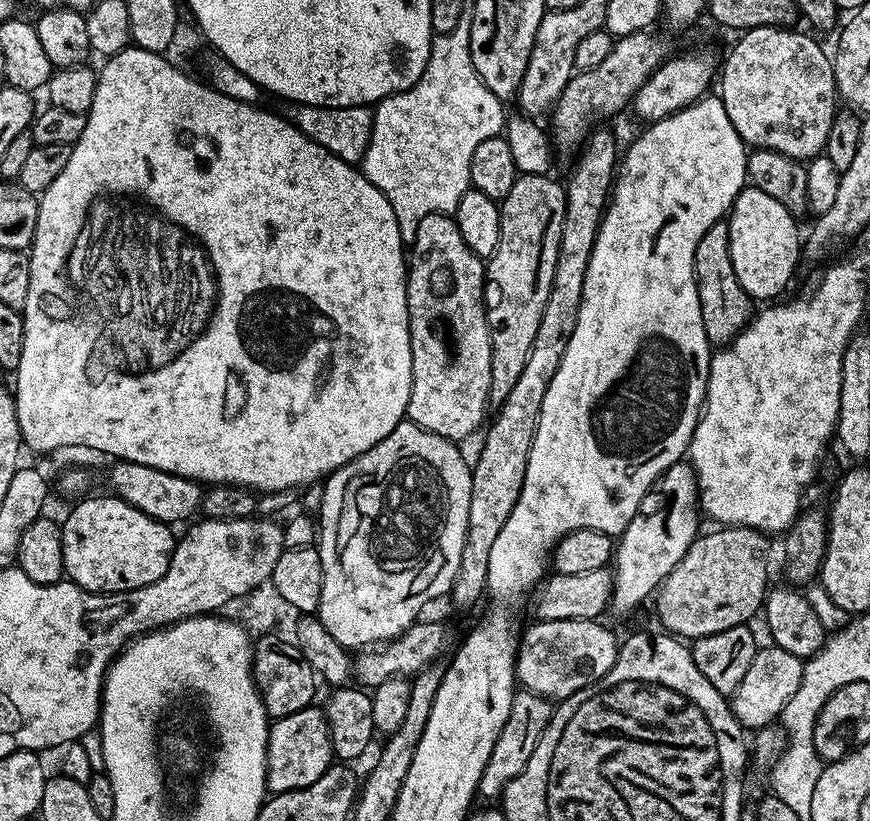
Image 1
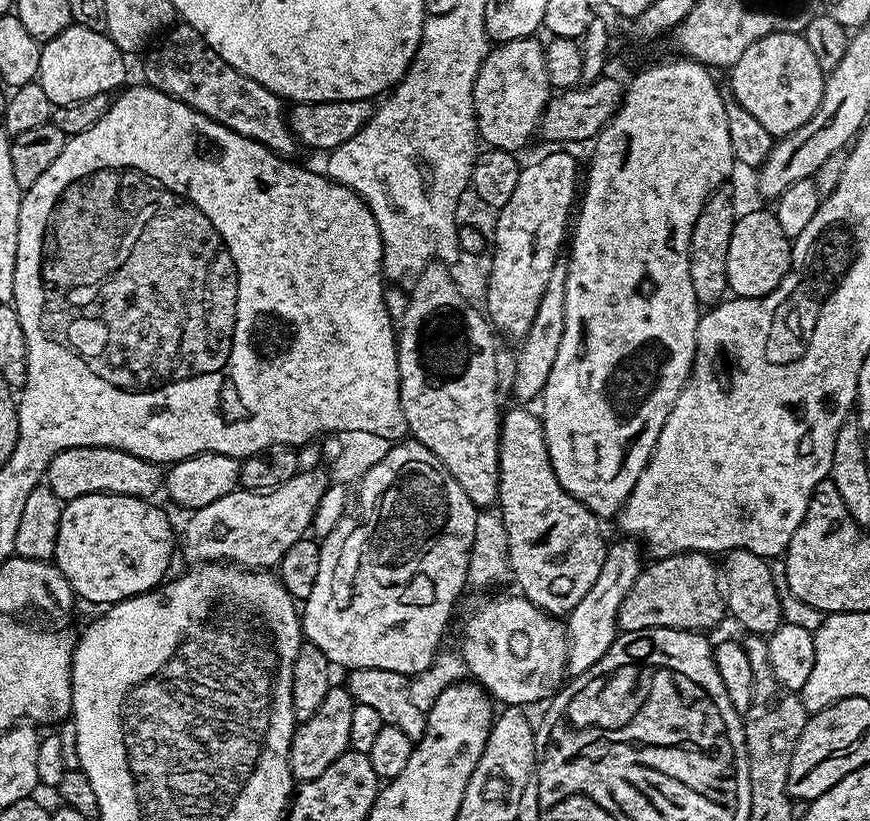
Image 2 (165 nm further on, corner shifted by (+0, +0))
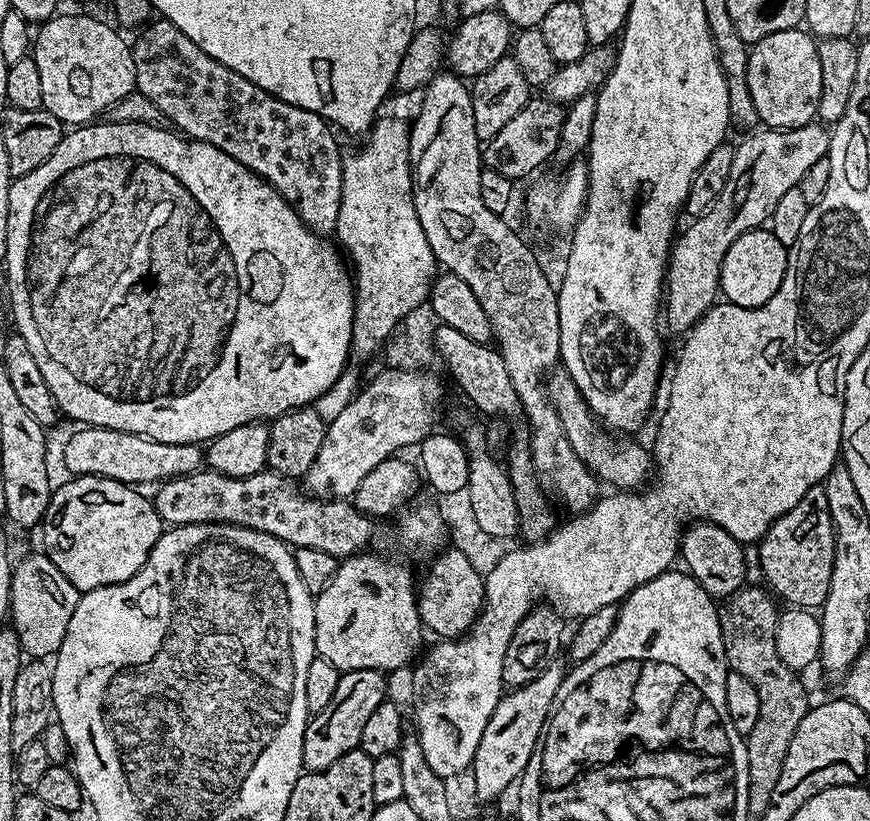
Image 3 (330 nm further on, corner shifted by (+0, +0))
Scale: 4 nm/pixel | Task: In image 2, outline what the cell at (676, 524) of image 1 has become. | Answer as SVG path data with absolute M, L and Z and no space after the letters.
M620 538L617 544L613 543L606 554L606 562L602 562L602 574L598 574L598 582L590 586L586 598L582 598L582 602L578 602L578 606L574 606L574 610L568 613L566 627L569 677L580 676L590 670L590 666L594 666L594 662L598 662L598 658L602 658L602 654L606 654L615 642L618 635L618 606L622 606L622 598L626 598L630 586L634 586L642 570L640 552L642 556L641 545L635 539Z

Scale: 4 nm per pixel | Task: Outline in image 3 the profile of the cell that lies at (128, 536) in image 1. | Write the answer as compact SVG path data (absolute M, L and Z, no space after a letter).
M72 476L64 485L57 487L48 503L48 509L42 521L44 528L44 555L66 574L66 578L83 594L95 588L105 588L111 584L121 584L132 576L148 560L150 550L158 542L162 531L160 515L156 513L155 503L143 496L143 491L133 485L123 484L101 476Z

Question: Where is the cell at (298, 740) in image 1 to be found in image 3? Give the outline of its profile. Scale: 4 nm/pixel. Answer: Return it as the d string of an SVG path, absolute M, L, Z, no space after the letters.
M354 670L341 675L338 690L334 690L334 698L330 698L326 710L315 713L309 719L304 731L302 758L307 771L326 770L334 766L334 762L338 762L342 754L360 747L365 722L370 718L370 713L386 699L384 680L386 680L385 673L378 670Z

